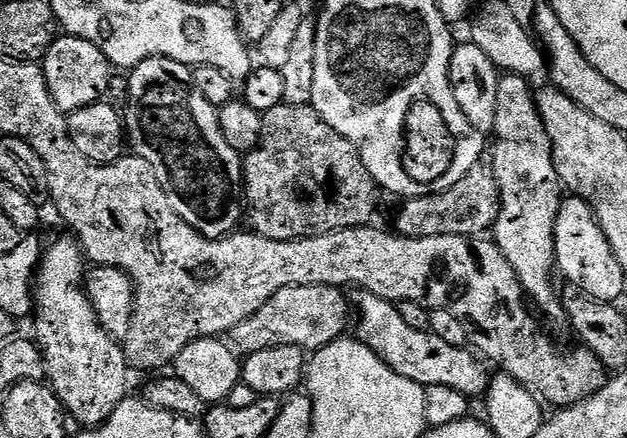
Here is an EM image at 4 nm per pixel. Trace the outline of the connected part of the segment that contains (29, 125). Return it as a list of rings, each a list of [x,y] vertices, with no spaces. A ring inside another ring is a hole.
[[[26,62],[21,68],[22,125],[16,128],[16,134],[28,142],[36,154],[40,154],[44,170],[48,170],[49,199],[54,199],[63,222],[70,224],[69,231],[80,241],[82,251],[91,265],[116,266],[124,270],[134,283],[134,313],[124,341],[126,363],[131,369],[139,368],[142,372],[169,369],[190,343],[210,337],[225,337],[233,328],[240,326],[240,322],[252,318],[252,314],[256,314],[256,310],[260,310],[268,298],[288,286],[327,284],[345,289],[346,284],[351,284],[351,289],[371,292],[376,294],[376,298],[392,300],[397,305],[416,302],[431,310],[443,308],[456,314],[456,318],[464,322],[467,341],[491,365],[499,364],[498,368],[503,373],[533,390],[547,405],[554,404],[555,409],[570,408],[594,396],[606,385],[608,370],[599,356],[584,346],[565,352],[542,329],[543,321],[532,311],[520,278],[493,239],[473,236],[400,236],[394,230],[385,232],[375,226],[363,226],[341,228],[299,240],[273,240],[259,236],[253,230],[239,230],[220,240],[213,240],[188,226],[188,222],[184,222],[184,218],[172,210],[172,202],[168,202],[168,194],[164,194],[156,178],[156,170],[152,170],[144,158],[124,154],[111,164],[94,164],[84,158],[70,137],[66,125],[67,113],[58,109],[56,102],[52,102],[41,63]]]

